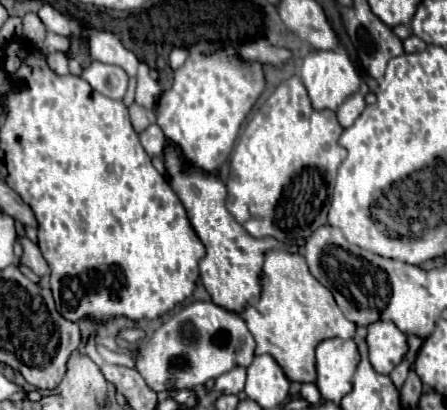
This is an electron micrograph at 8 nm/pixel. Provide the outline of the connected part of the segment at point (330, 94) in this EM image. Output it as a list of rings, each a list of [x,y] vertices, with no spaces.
[[[329,50],[329,52],[311,52],[309,56],[305,56],[303,60],[303,68],[301,68],[301,82],[311,98],[311,104],[315,110],[337,110],[349,96],[353,96],[359,86],[361,86],[361,78],[355,72],[349,56],[345,52],[339,50]]]

